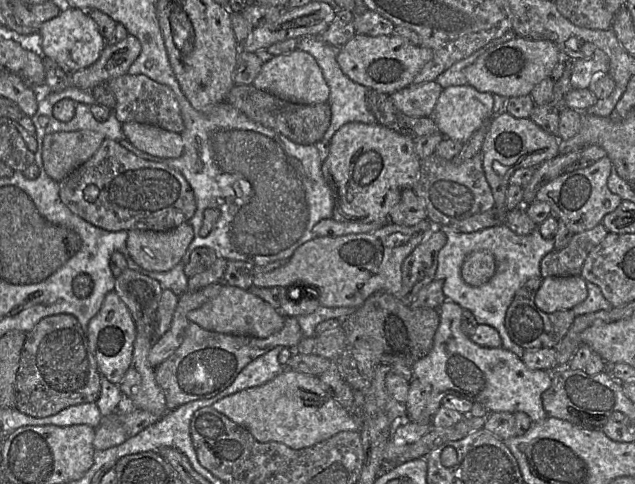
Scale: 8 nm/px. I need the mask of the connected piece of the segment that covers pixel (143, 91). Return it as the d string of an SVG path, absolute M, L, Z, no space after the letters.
M129 73L113 78L107 83L116 97L114 112L122 124L127 122L150 124L179 134L184 130L178 101L168 86L145 75Z

